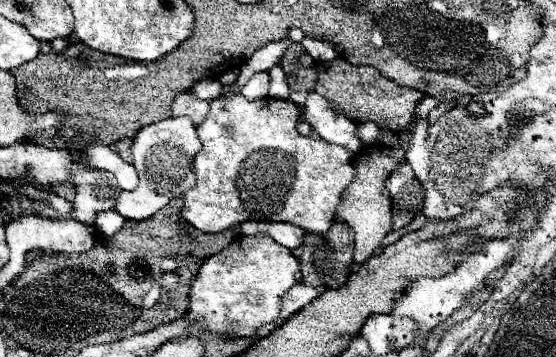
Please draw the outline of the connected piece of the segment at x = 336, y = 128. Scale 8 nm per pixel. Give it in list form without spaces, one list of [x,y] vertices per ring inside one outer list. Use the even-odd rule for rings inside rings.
[[[310,93],[302,111],[302,119],[310,123],[324,141],[344,145],[354,153],[360,151],[362,143],[356,137],[356,123],[340,113],[334,113],[332,103],[326,97]]]

